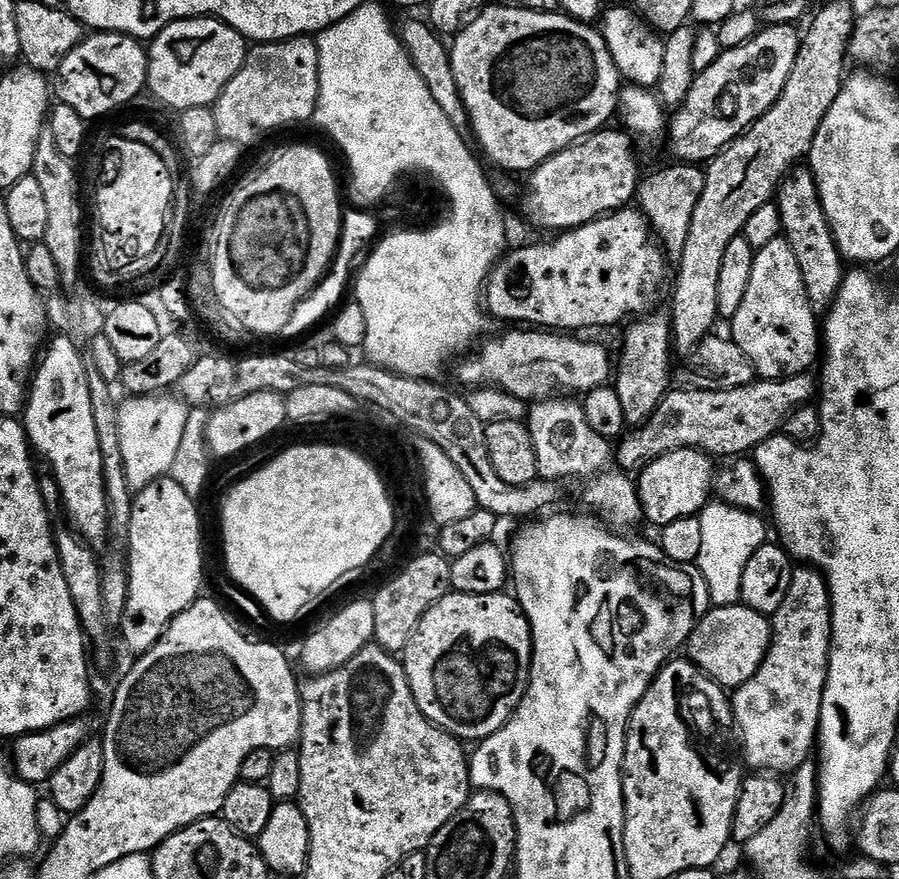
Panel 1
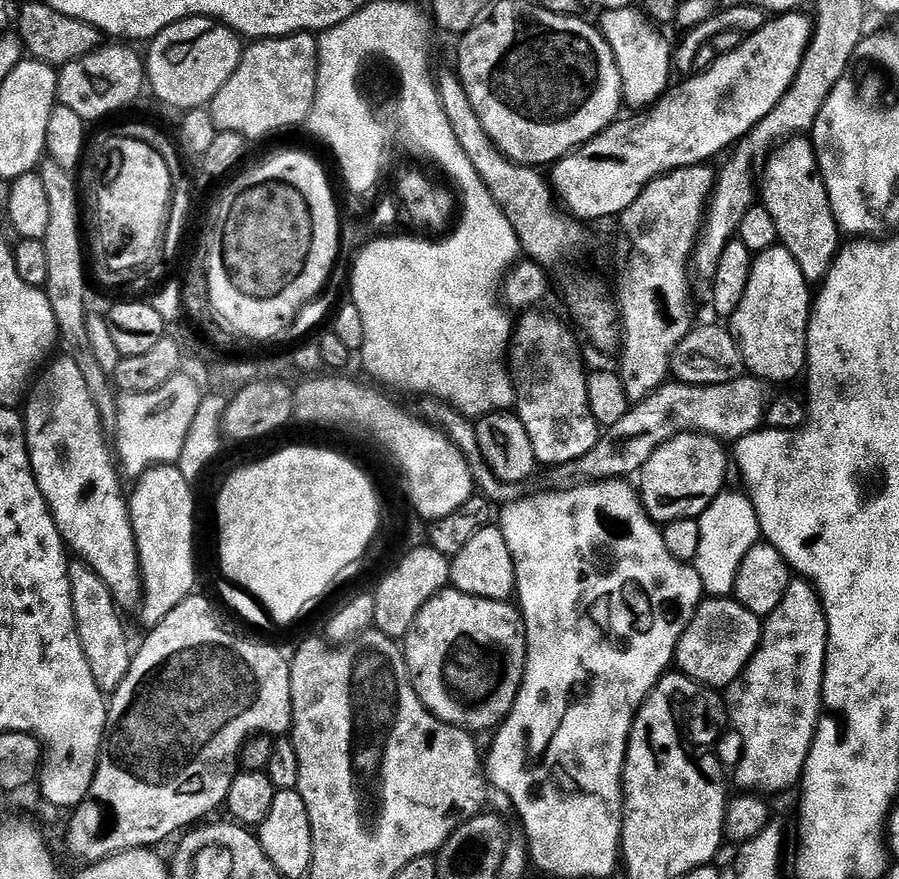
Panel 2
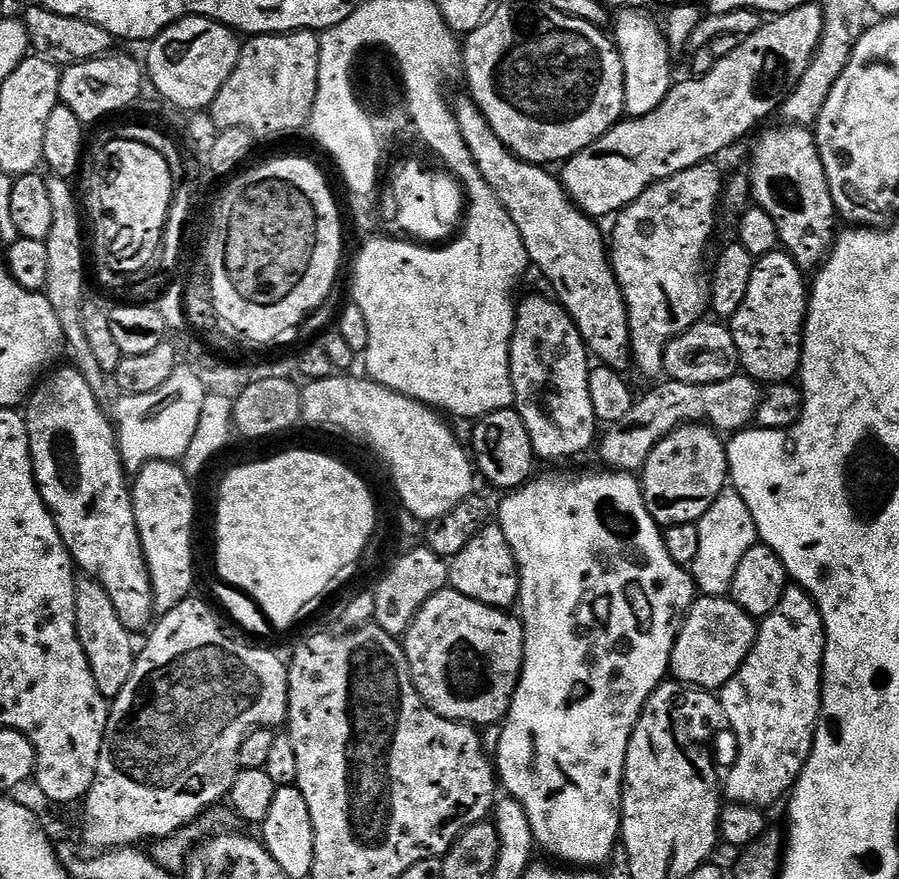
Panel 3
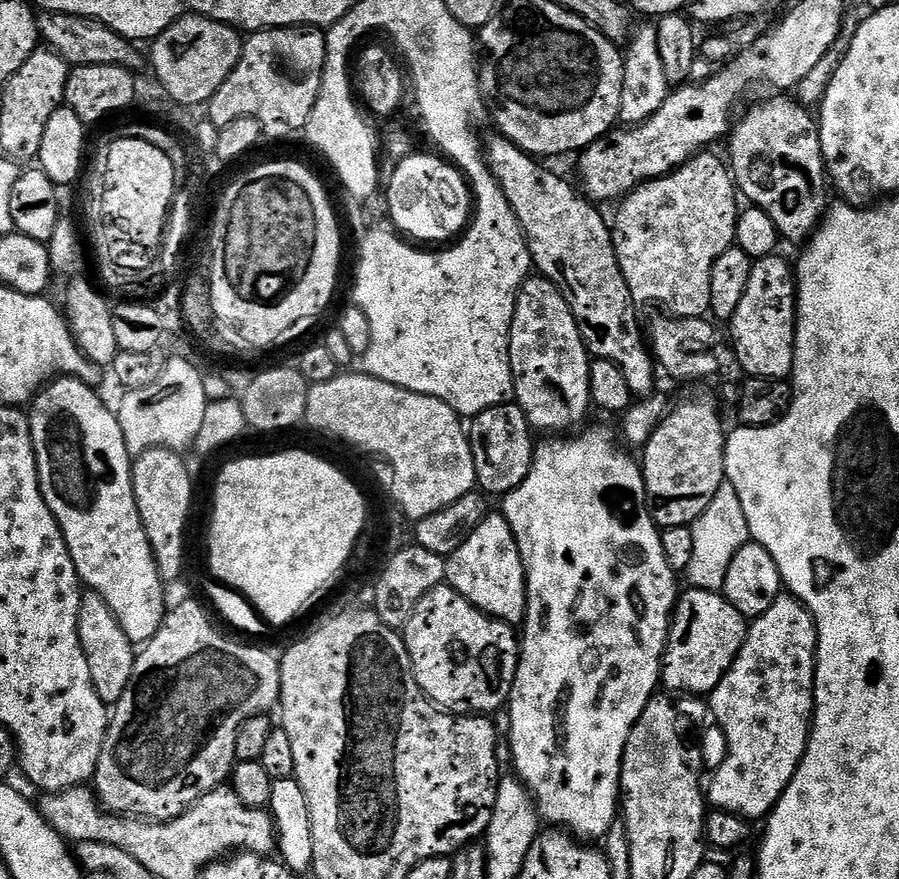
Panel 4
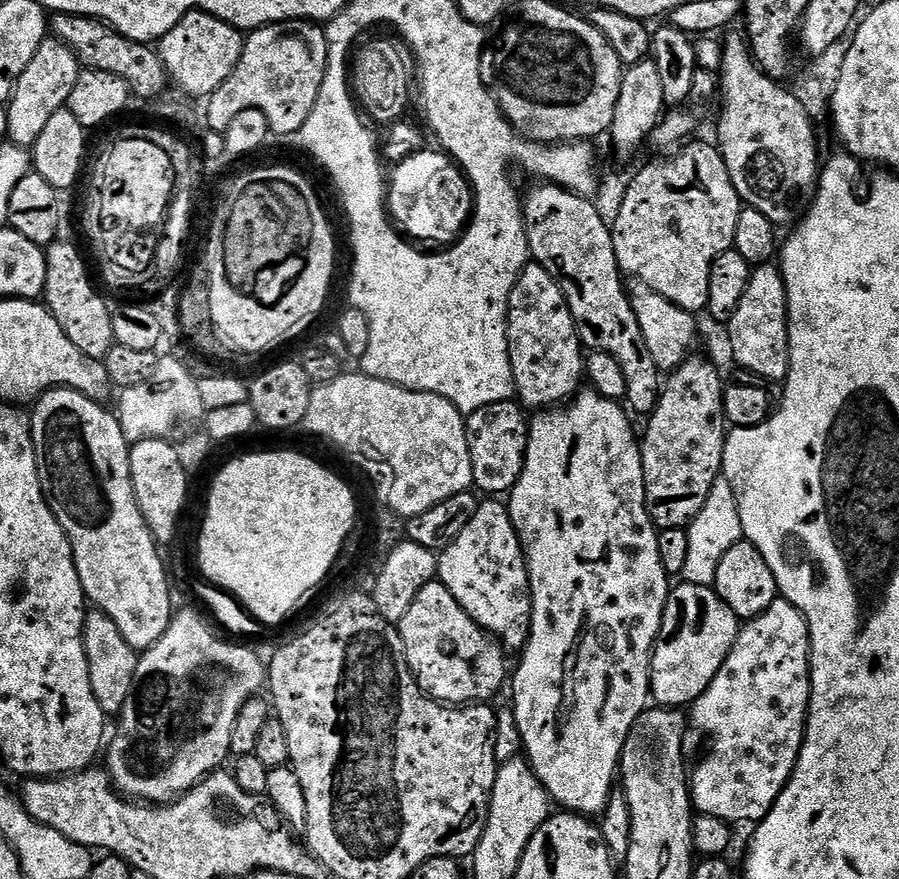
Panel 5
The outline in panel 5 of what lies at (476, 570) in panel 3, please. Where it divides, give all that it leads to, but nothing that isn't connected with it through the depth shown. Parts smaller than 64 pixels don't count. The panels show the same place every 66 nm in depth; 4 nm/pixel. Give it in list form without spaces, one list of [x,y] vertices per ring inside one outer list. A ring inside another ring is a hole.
[[[488,498],[480,503],[478,514],[474,514],[472,521],[466,525],[466,530],[462,530],[462,534],[458,534],[458,538],[454,538],[454,542],[450,542],[450,546],[439,553],[438,580],[446,586],[446,590],[450,590],[450,594],[454,594],[454,598],[458,598],[458,606],[462,606],[462,610],[466,610],[466,614],[470,614],[470,618],[474,618],[474,622],[478,622],[478,626],[482,626],[485,632],[496,637],[505,649],[520,650],[528,643],[532,625],[532,591],[528,581],[528,564],[524,561],[524,548],[514,530],[508,505],[501,501],[499,504],[496,500],[499,499]]]

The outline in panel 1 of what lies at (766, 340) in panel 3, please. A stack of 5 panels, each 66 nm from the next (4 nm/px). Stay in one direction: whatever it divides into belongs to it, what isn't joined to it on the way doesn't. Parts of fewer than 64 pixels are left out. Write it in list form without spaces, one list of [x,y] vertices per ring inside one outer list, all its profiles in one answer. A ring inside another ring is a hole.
[[[779,238],[756,250],[754,270],[750,273],[750,287],[738,314],[730,322],[730,338],[750,358],[752,368],[761,380],[785,380],[803,376],[812,363],[817,363],[822,352],[822,332],[818,327],[817,313],[812,311],[806,286],[802,282],[802,270],[798,270],[798,258],[787,238]]]

